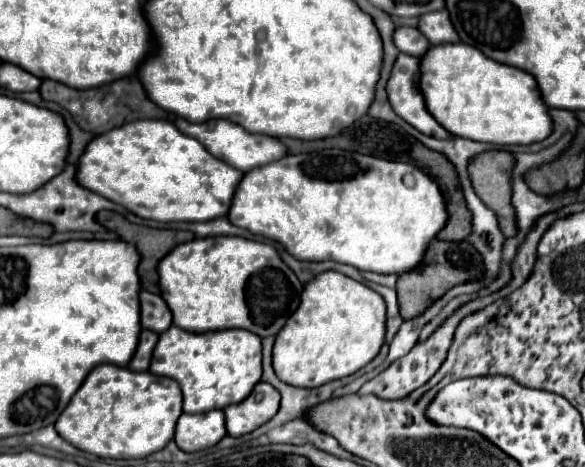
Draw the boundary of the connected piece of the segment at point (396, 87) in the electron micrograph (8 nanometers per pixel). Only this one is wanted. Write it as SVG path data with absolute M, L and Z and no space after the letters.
M398 54L386 82L386 94L392 110L422 134L432 134L434 138L450 138L452 134L446 132L426 110L418 86L418 76L418 58L412 58L410 54Z

